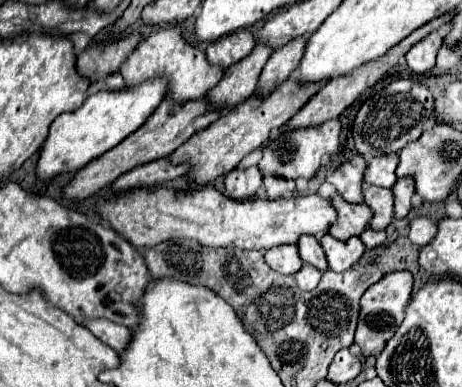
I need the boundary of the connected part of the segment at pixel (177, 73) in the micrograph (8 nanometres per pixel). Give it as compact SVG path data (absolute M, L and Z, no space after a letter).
M178 25L158 27L154 29L144 41L138 43L138 47L128 55L128 59L120 65L120 73L126 81L126 85L138 85L144 79L150 77L166 77L170 79L168 87L168 99L174 101L190 101L190 99L202 99L224 75L226 69L220 65L210 65L204 51L190 45L184 39L184 31Z

